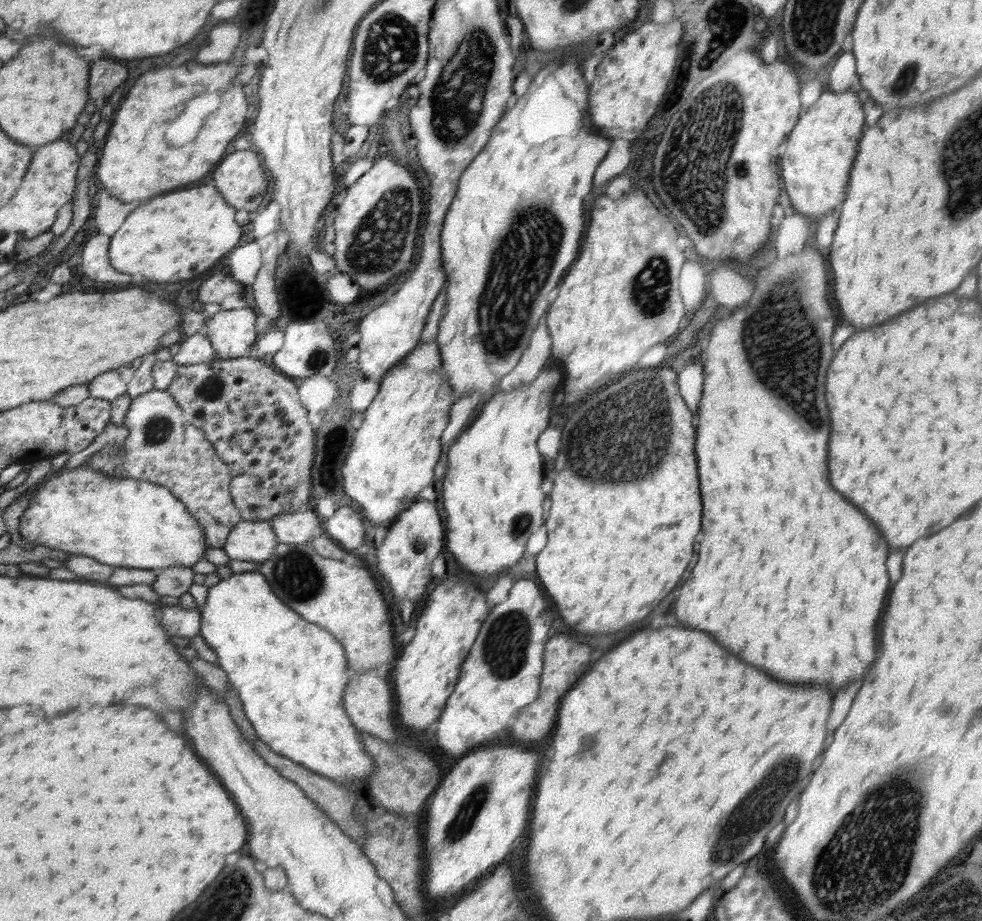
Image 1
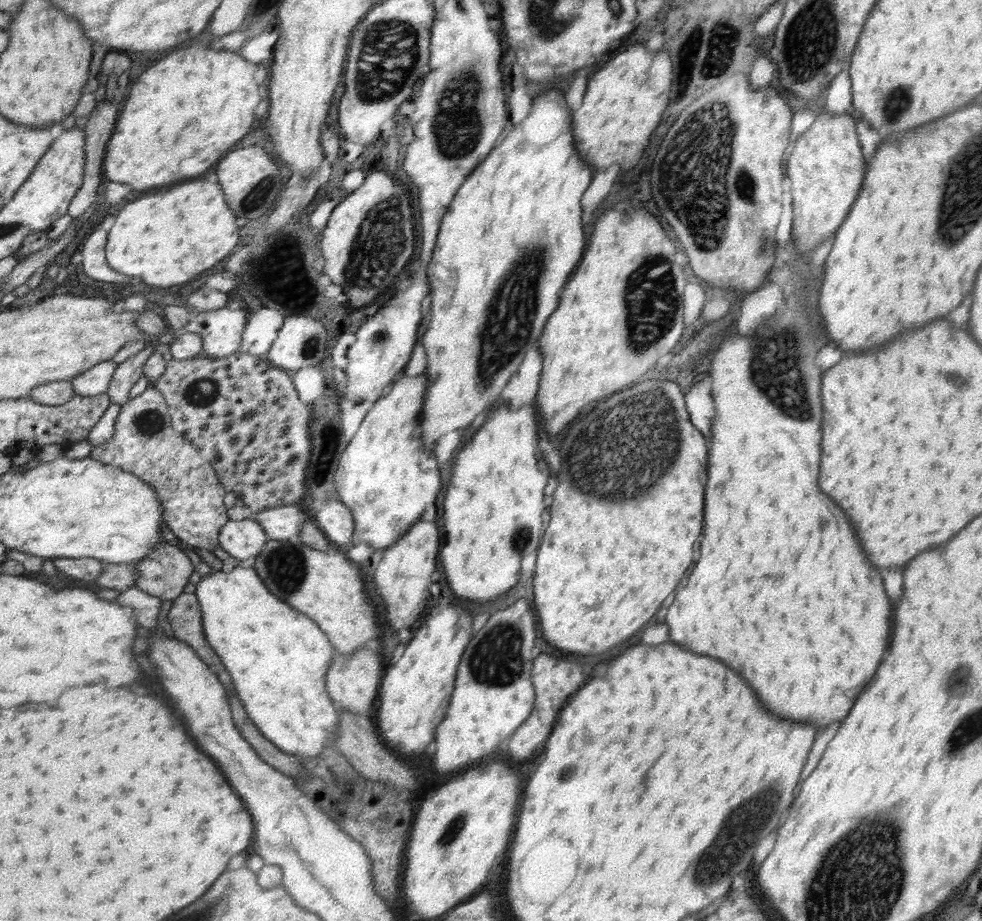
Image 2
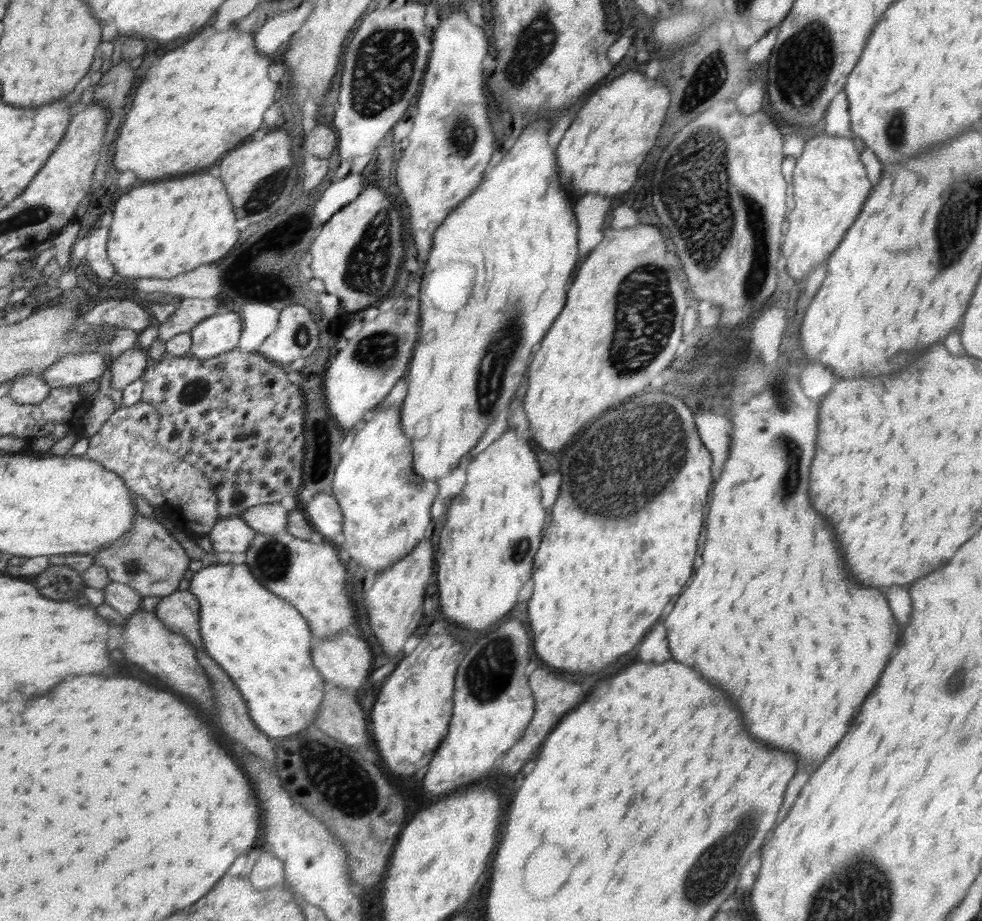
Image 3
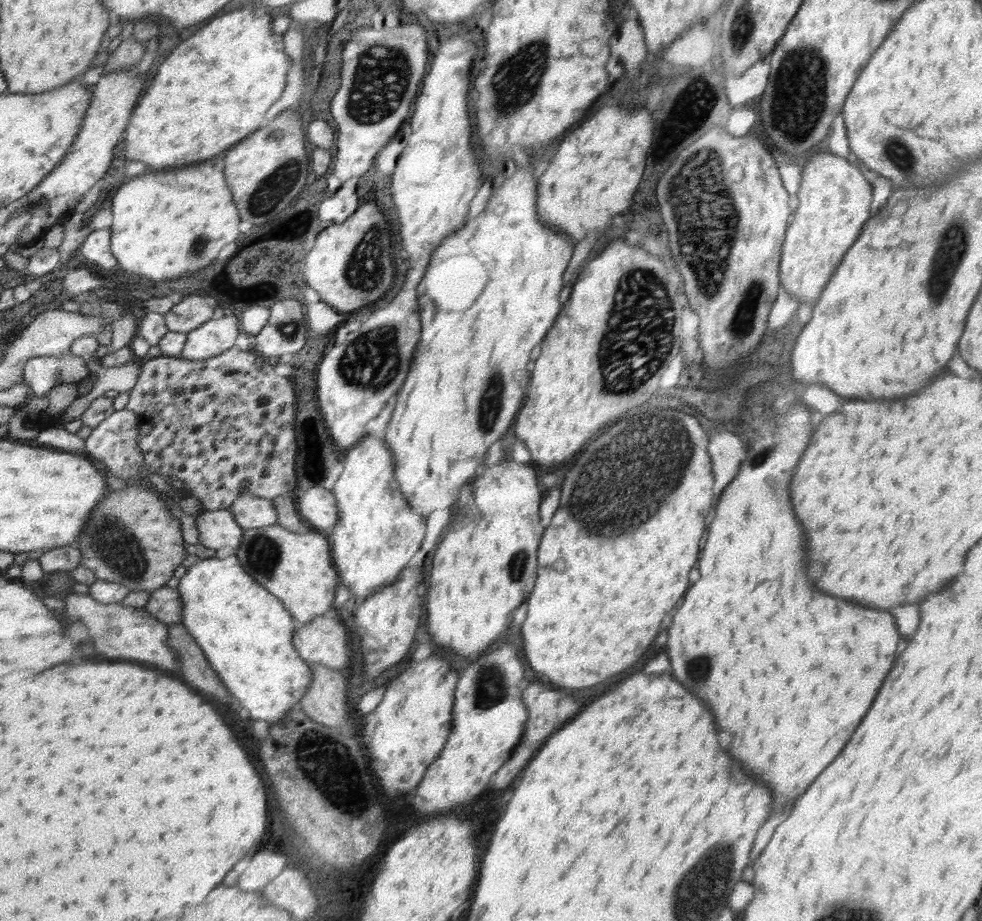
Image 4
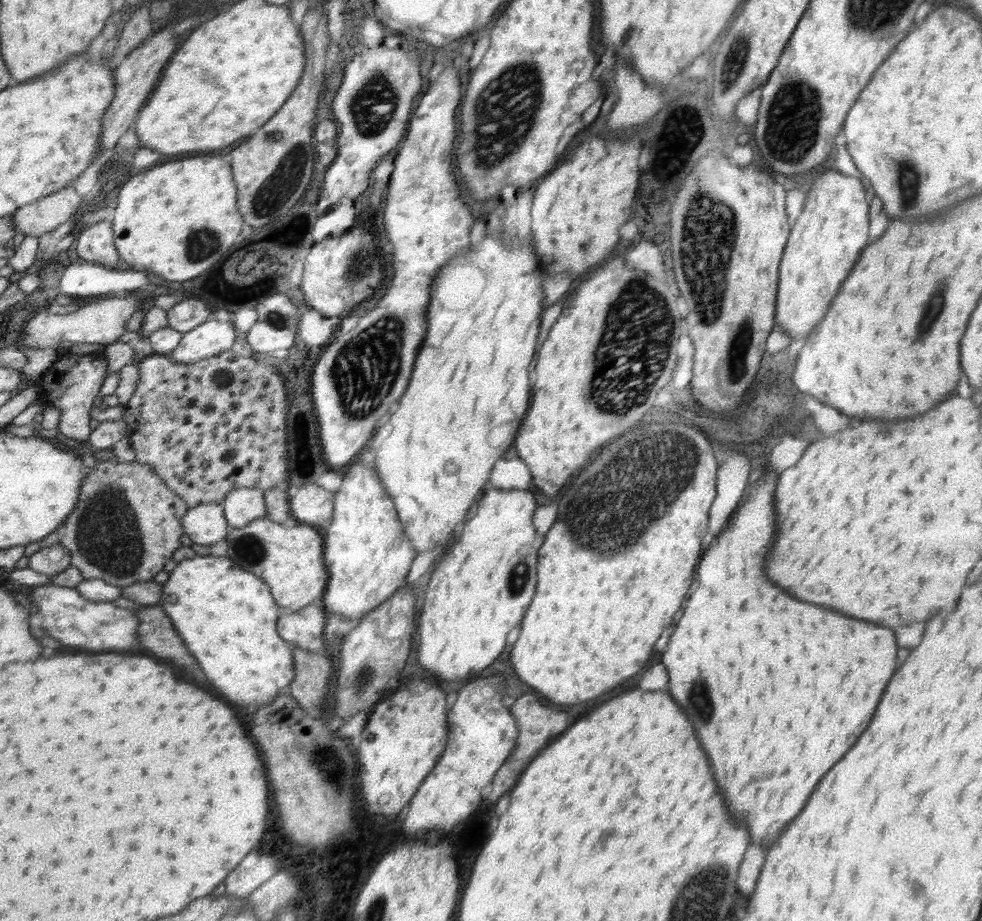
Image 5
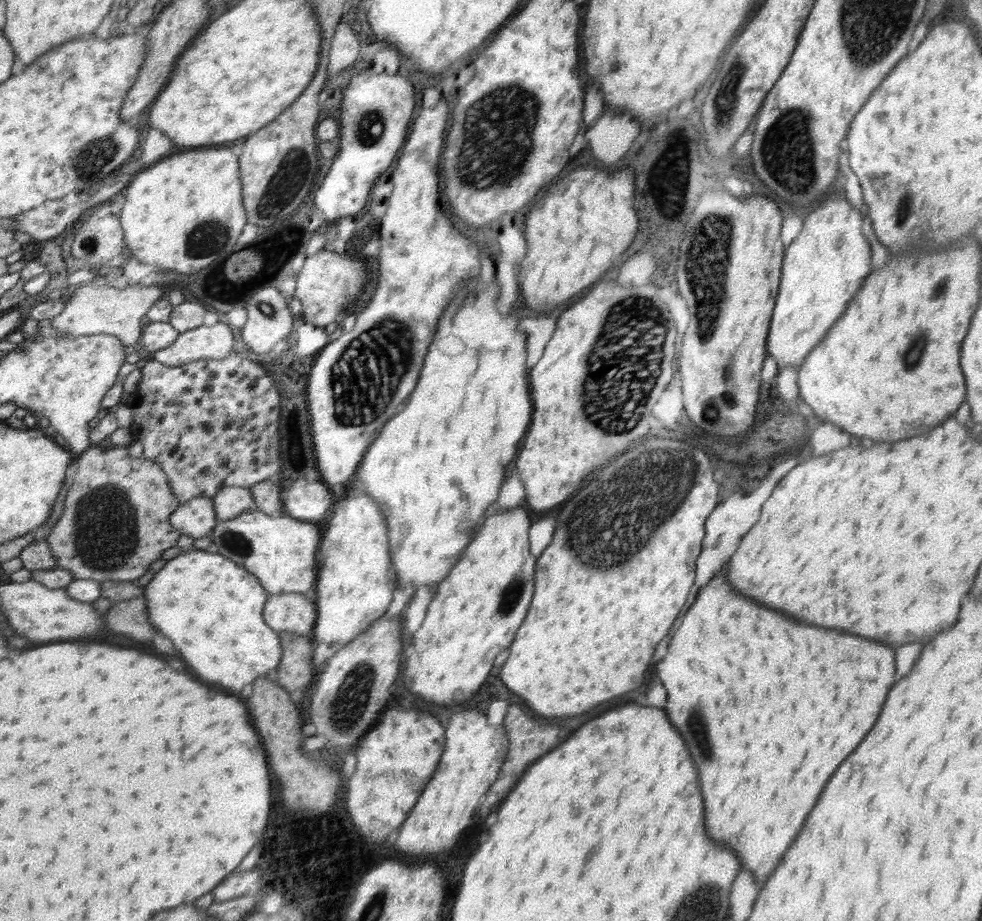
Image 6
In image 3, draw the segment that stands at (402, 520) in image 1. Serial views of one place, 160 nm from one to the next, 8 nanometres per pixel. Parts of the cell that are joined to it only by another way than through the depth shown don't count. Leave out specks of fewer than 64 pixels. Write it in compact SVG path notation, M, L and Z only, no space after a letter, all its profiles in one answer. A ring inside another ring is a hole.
M423 537L402 561L378 572L374 585L365 592L364 606L368 612L368 624L386 656L398 654L403 649L404 642L421 624L425 590L432 576L434 558L431 537Z

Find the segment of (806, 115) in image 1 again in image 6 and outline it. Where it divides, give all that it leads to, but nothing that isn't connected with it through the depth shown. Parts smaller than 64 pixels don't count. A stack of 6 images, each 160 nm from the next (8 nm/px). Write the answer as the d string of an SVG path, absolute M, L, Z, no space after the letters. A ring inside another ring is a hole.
M840 195L826 196L822 206L814 212L804 214L801 233L790 243L783 256L779 293L771 316L766 343L766 354L783 366L798 366L804 362L807 354L821 342L834 323L844 314L848 303L860 291L866 277L873 270L871 265L870 243L862 233L864 210L852 209L849 200Z

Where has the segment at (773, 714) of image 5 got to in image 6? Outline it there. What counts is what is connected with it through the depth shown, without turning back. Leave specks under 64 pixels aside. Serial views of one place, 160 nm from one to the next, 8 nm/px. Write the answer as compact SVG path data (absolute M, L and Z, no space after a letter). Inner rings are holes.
M727 569L723 570L721 574L717 574L706 584L694 604L681 616L674 627L674 635L670 637L668 652L656 666L656 670L658 670L656 674L667 692L666 714L670 718L672 726L678 728L678 732L682 734L686 748L690 750L690 756L694 758L694 766L698 770L702 798L704 798L704 806L706 806L704 808L706 834L719 846L729 846L737 854L741 862L741 869L750 870L752 874L755 874L755 879L759 884L764 885L764 882L770 878L783 860L785 852L795 841L799 831L802 830L816 800L819 799L822 788L826 786L826 782L830 780L834 770L844 762L844 756L854 752L854 746L858 746L862 742L862 738L868 734L868 730L878 720L878 714L884 706L886 694L888 694L890 686L896 683L894 680L896 676L894 650L884 644L876 644L868 638L840 634L834 630L814 628L814 626L806 626L806 624L796 624L794 620L790 620L788 616L784 616L780 612L766 610L764 606L758 606L756 602L752 602L744 596L738 596L730 588L729 582L725 580L726 572Z

